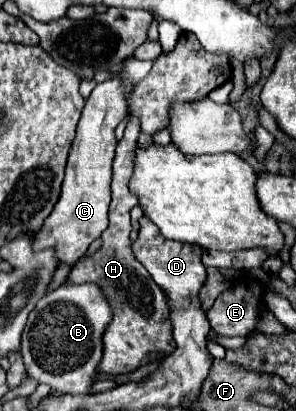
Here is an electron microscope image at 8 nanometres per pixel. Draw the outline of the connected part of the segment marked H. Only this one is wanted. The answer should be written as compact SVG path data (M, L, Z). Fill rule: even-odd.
M130 114L124 130L124 138L118 142L114 158L114 178L112 178L112 202L110 202L110 226L102 234L102 248L90 256L76 262L70 272L68 282L94 282L98 284L110 306L114 310L114 320L104 332L104 358L98 366L104 374L130 374L136 368L158 360L160 354L170 354L174 346L172 324L170 324L170 306L166 294L150 278L146 268L134 258L130 248L130 210L138 204L138 198L130 194L128 182L134 170L134 146L140 134L140 118Z

